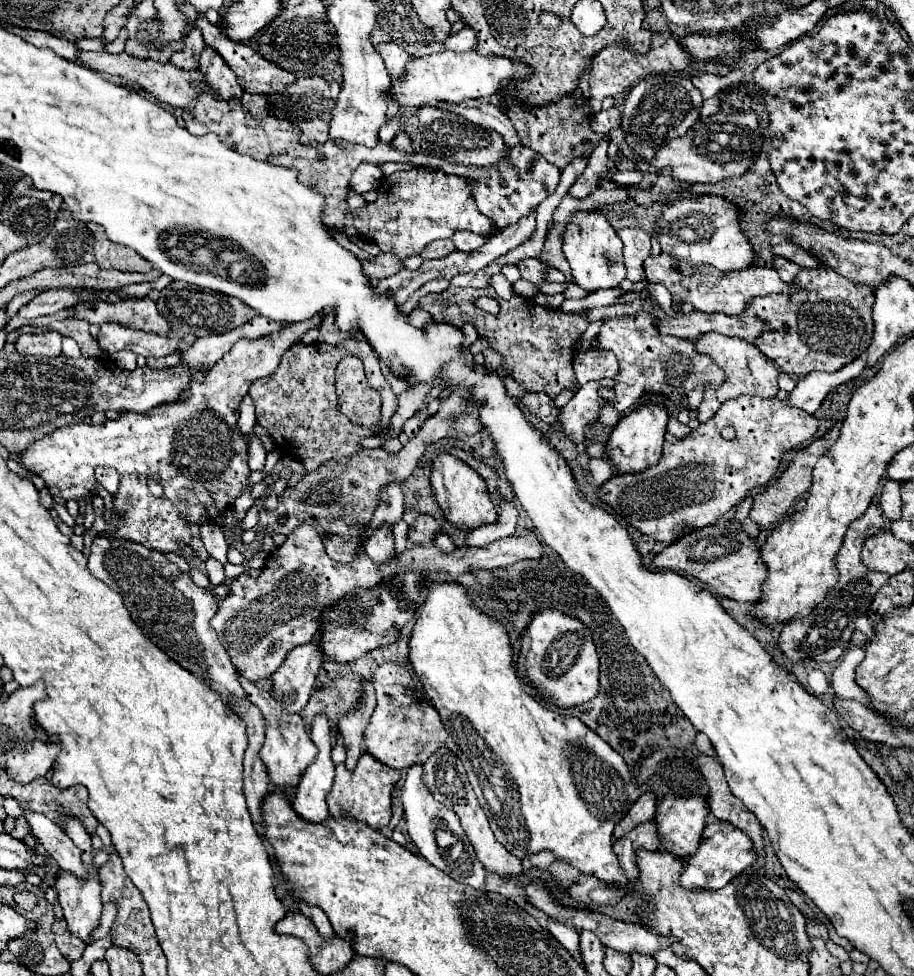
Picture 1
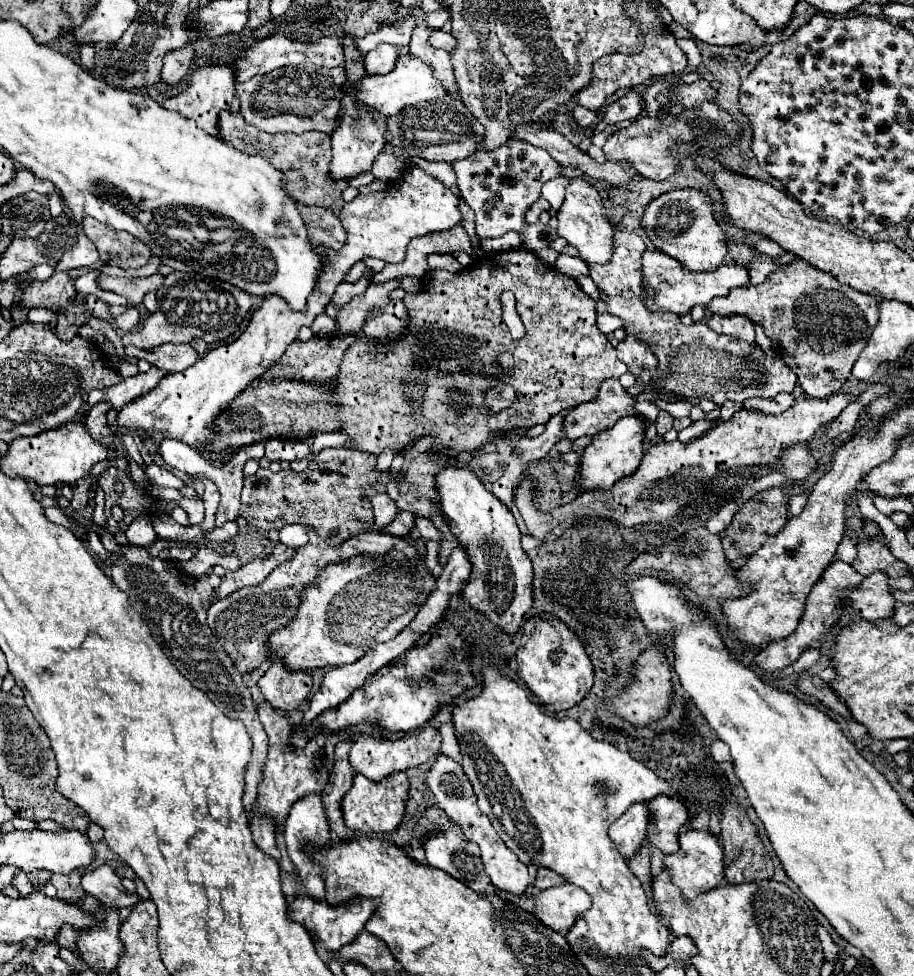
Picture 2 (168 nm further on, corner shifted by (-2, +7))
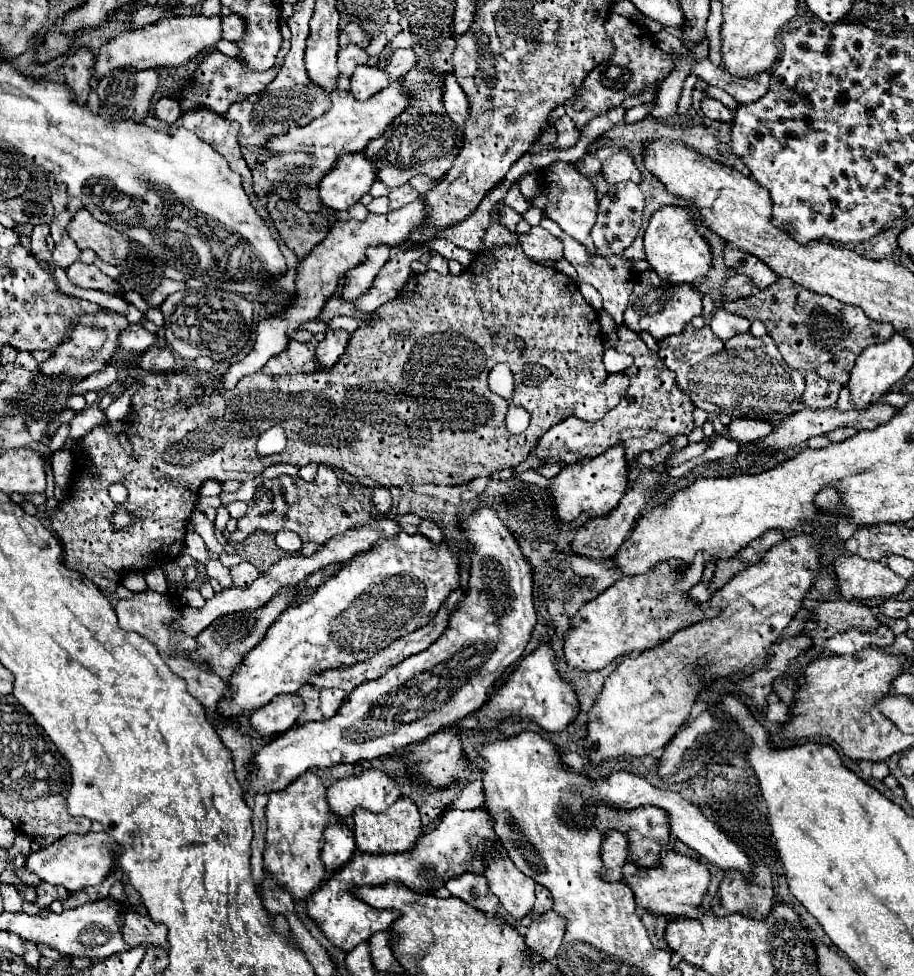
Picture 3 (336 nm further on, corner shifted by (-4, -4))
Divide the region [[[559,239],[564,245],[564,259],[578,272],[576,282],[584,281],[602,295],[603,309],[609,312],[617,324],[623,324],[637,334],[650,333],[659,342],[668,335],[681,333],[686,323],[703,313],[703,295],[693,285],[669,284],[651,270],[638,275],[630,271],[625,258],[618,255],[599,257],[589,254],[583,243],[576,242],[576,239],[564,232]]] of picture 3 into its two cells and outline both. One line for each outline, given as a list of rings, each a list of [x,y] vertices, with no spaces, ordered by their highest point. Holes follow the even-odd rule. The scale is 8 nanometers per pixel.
[[[564,232],[559,239],[564,245],[564,259],[578,272],[576,282],[584,281],[592,285],[602,295],[603,309],[609,312],[617,324],[623,324],[624,310],[628,306],[629,297],[638,278],[638,274],[628,268],[627,259],[618,255],[599,257],[599,255],[589,254],[588,248],[583,243],[576,242],[576,239]]]
[[[648,270],[638,275],[636,285],[629,297],[628,306],[624,310],[623,325],[637,334],[650,333],[659,342],[668,335],[681,333],[686,323],[689,323],[696,315],[703,313],[702,298],[703,295],[693,285],[669,284],[660,279],[656,272]]]

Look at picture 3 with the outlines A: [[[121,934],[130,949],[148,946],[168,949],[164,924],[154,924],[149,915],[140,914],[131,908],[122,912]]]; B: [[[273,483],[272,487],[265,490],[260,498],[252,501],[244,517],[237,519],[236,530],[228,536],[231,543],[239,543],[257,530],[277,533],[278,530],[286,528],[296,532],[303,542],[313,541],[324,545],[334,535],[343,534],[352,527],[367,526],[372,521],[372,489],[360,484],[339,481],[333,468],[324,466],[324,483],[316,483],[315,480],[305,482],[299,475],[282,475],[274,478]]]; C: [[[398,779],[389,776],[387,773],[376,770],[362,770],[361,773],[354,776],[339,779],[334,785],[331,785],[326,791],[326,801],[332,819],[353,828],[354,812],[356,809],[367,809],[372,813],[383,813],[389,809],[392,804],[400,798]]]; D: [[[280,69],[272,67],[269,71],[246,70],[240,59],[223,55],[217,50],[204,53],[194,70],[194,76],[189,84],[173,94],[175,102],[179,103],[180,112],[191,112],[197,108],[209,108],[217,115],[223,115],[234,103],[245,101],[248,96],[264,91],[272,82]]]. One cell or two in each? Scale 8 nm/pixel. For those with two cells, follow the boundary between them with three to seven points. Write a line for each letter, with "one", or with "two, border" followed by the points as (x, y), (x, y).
A: one
B: one
C: one
D: one

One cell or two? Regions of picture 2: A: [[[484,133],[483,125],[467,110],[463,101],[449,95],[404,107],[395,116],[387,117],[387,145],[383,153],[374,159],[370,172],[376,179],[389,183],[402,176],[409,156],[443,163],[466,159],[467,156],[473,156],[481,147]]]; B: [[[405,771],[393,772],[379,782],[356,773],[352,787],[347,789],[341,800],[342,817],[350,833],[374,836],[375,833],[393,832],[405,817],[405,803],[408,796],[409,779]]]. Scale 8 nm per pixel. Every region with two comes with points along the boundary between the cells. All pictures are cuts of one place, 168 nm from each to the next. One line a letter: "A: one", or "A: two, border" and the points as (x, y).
A: two, border (387, 143), (391, 145), (393, 151), (399, 157), (406, 160)
B: one

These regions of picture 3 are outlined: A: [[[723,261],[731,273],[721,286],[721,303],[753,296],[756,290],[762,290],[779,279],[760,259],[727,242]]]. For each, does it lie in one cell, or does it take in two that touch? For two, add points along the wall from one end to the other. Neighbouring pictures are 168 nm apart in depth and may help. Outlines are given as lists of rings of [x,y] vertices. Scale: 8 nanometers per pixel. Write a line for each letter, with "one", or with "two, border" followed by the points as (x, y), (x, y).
A: two, border (731, 272), (747, 276), (756, 289)

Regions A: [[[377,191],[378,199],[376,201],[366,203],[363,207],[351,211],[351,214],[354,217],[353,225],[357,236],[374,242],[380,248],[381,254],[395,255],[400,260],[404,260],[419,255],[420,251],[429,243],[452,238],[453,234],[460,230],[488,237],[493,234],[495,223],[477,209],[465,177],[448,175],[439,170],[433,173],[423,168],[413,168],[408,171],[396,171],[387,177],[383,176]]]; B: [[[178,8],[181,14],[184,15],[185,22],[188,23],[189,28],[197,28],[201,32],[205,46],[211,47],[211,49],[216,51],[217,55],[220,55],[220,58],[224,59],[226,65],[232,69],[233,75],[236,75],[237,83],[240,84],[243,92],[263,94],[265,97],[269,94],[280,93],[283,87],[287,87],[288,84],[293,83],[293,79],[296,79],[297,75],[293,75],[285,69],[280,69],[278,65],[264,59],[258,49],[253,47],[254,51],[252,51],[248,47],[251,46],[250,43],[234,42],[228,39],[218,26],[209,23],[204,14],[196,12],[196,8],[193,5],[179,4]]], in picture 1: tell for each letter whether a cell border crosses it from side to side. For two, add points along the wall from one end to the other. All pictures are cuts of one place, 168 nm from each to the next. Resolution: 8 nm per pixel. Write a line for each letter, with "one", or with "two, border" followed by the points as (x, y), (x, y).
A: one
B: one

